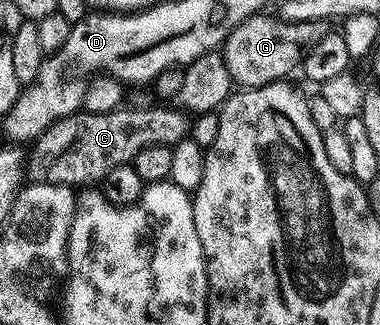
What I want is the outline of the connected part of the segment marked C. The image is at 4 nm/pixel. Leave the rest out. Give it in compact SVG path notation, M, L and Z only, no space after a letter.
M128 106L116 108L114 112L86 112L78 110L73 112L67 118L56 120L54 124L47 130L48 135L45 136L36 151L32 151L26 155L23 160L23 176L28 183L31 184L67 184L70 186L79 186L83 180L85 182L97 182L108 174L113 167L121 164L121 156L127 144L127 126L135 124L145 124L149 128L149 106L141 106L138 112L132 112Z

